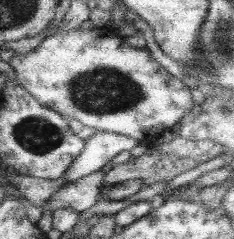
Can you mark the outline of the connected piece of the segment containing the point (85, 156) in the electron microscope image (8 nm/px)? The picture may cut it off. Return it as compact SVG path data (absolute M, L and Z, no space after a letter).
M94 131L84 139L82 151L62 174L63 182L70 183L91 173L105 170L110 160L121 151L130 151L139 142L124 135Z

